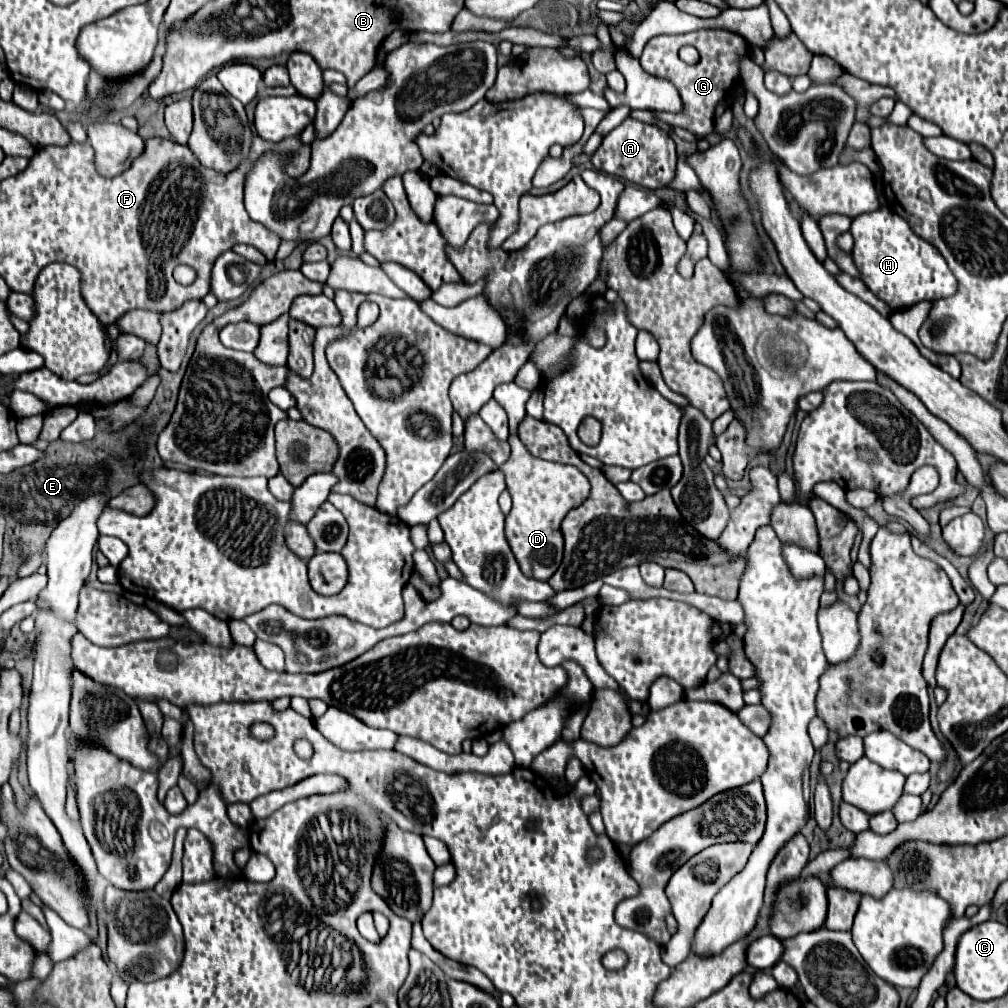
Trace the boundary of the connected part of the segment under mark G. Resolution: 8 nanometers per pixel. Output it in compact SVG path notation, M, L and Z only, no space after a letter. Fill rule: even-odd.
M729 31L696 32L696 34L682 34L682 36L656 36L650 38L644 46L644 52L640 56L642 68L646 68L648 74L660 76L668 82L672 82L682 100L684 100L684 112L682 114L656 114L662 122L686 128L692 134L708 136L714 130L714 108L724 98L724 94L738 90L738 60L748 50L748 42L738 34ZM682 46L694 46L700 52L700 62L694 66L688 66L678 58L678 50Z

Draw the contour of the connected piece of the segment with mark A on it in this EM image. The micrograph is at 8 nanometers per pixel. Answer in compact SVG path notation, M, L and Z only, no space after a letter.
M626 118L618 128L604 136L600 148L592 154L592 164L596 170L608 172L612 176L624 178L642 188L666 188L676 176L676 144L670 132L660 130L658 126Z

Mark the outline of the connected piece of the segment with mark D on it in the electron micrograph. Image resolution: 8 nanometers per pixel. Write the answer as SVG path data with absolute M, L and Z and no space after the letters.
M512 434L508 438L508 444L512 448L512 456L500 470L508 480L512 512L506 516L504 532L522 572L530 578L548 580L558 570L564 554L564 536L560 524L568 510L576 508L584 500L588 492L586 478L574 466L534 458L522 444L518 434Z

